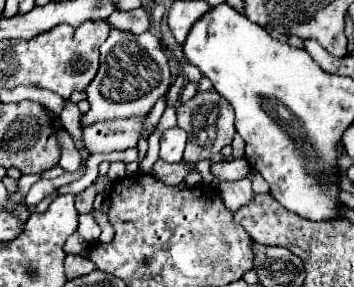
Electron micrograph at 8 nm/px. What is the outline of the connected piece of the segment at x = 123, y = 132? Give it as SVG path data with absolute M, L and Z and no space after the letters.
M147 115L141 117L129 117L129 119L115 119L115 121L103 121L83 127L83 147L89 155L95 153L111 153L111 151L123 151L129 147L137 147L143 125Z

